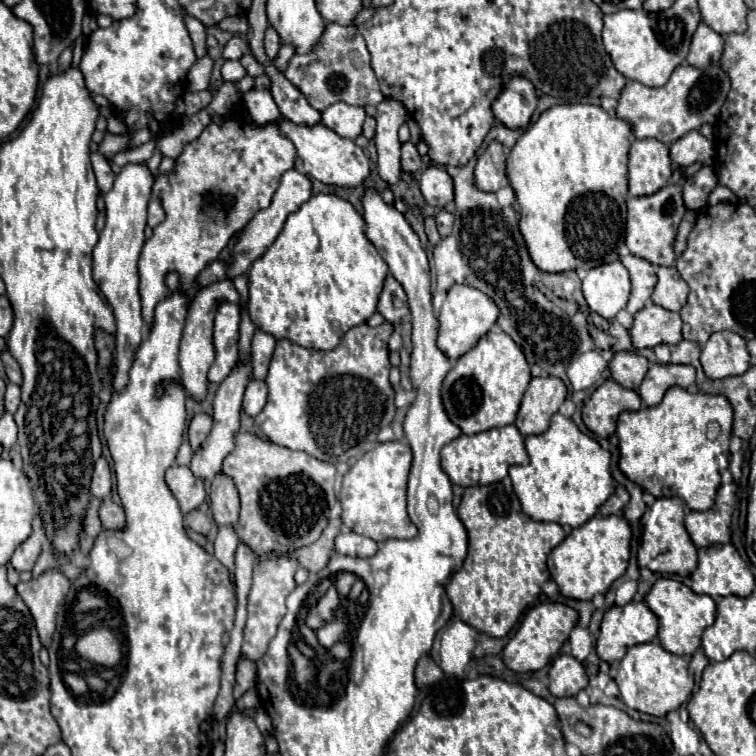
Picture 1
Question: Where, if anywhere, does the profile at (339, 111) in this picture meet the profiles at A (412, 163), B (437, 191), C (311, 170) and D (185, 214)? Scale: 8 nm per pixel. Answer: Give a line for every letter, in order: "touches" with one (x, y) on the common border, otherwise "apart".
A: apart
B: apart
C: touches (335, 132)
D: apart

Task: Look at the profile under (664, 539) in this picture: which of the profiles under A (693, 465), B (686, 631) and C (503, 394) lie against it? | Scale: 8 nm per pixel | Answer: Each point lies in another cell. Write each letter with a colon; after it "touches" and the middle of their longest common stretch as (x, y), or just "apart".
A: touches (675, 496)
B: touches (669, 575)
C: apart

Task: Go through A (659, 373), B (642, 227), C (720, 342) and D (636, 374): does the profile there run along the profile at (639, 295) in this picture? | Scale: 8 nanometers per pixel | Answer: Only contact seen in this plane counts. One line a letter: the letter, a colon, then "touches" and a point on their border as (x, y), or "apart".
A: apart
B: touches (642, 257)
C: apart
D: apart

